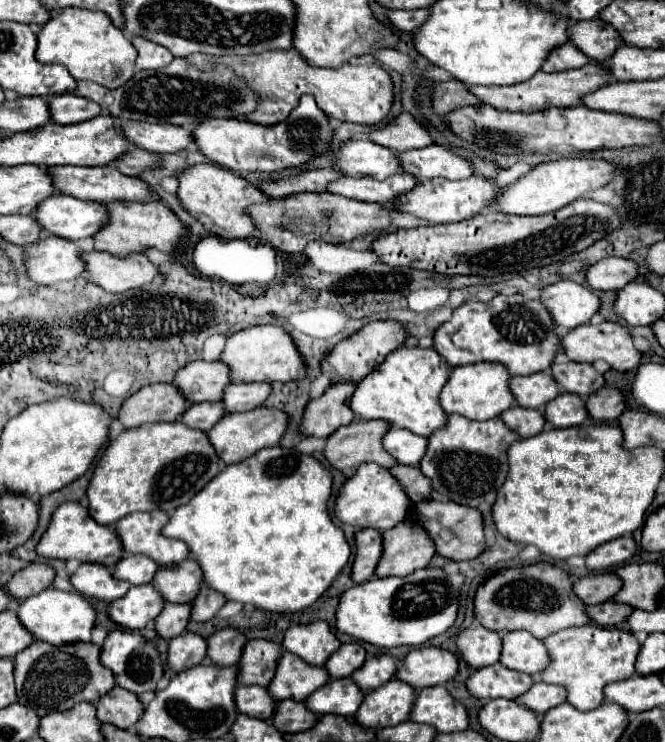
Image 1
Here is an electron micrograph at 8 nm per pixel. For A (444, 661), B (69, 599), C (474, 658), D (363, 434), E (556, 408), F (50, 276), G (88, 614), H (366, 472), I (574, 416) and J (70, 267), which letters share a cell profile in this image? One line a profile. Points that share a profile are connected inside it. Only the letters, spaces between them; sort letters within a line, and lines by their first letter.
A
B G
C
D
E I
F J
H

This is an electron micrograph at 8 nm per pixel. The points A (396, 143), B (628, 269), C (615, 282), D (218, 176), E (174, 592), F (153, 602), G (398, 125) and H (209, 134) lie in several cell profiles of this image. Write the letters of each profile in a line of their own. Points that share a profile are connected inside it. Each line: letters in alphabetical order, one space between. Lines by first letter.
A G
B C
D
E
F
H

